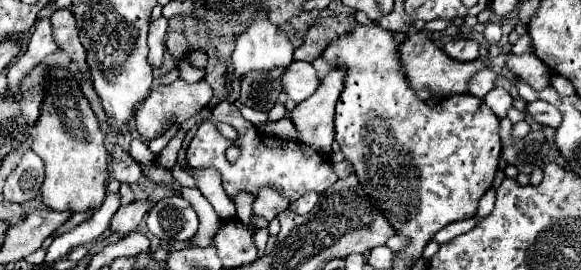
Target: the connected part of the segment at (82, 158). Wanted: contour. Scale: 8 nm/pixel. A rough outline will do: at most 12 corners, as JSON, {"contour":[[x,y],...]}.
{"contour":[[48,67],[32,151],[42,201],[96,211],[108,151],[76,73]]}

